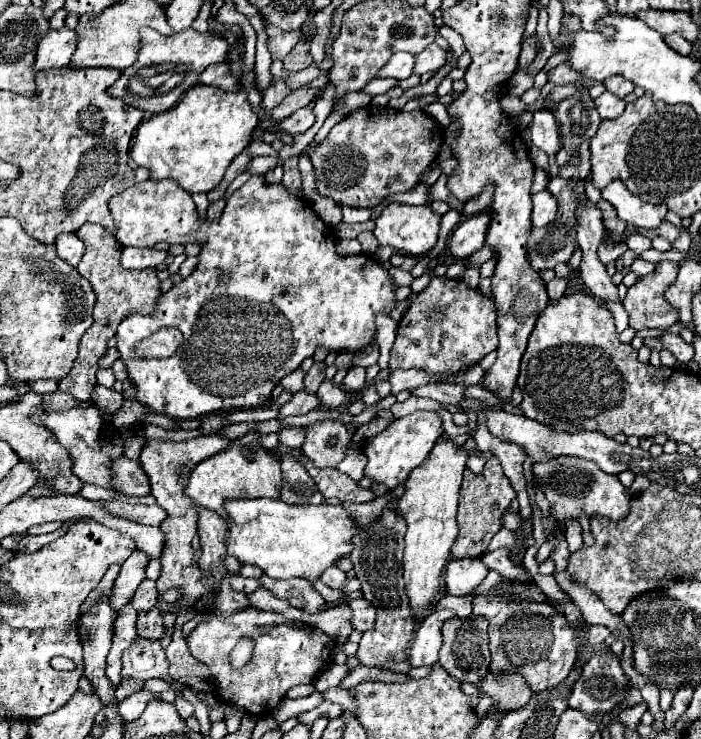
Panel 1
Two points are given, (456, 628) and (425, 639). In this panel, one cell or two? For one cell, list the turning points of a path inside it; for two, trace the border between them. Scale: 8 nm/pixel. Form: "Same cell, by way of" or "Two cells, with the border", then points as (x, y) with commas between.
Two cells, with the border (439, 663), (439, 653), (443, 646), (442, 626), (444, 622), (456, 617)

